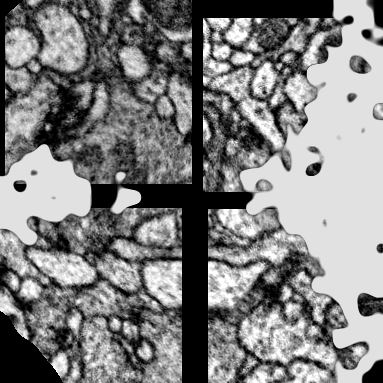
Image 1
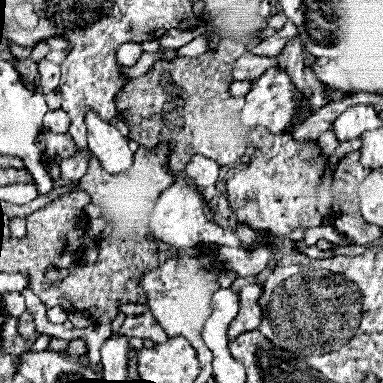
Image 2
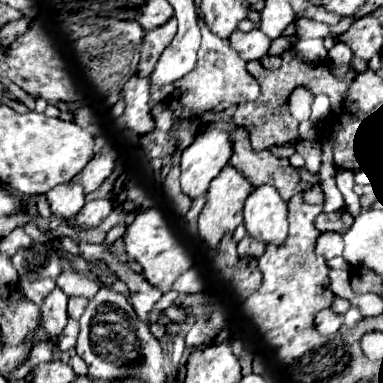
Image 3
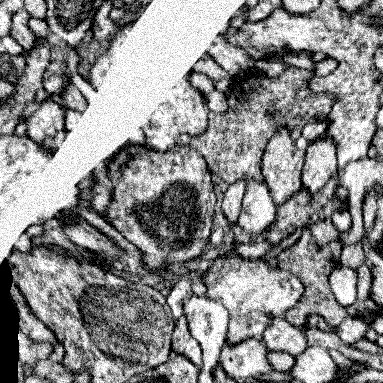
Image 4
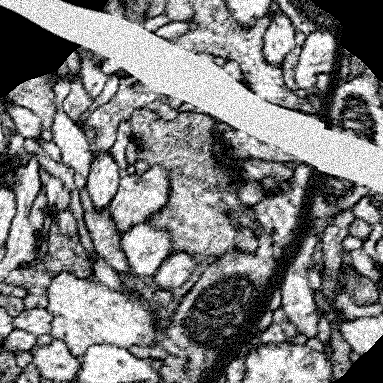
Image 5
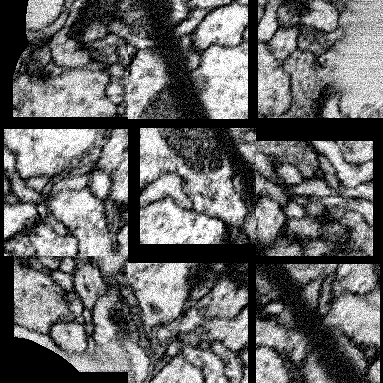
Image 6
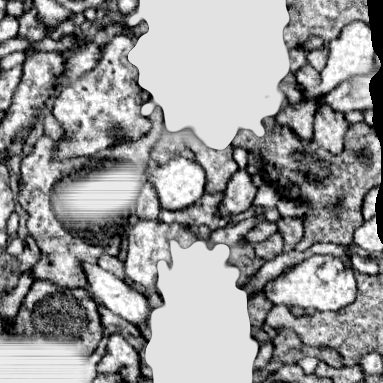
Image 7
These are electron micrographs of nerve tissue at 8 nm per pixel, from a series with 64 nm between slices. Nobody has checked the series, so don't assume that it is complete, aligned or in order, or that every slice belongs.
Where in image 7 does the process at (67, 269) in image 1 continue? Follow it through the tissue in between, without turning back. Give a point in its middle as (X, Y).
(238, 195)

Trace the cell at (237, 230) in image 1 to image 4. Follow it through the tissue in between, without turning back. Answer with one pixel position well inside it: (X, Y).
(168, 206)

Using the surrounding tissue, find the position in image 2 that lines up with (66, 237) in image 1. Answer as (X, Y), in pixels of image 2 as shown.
(125, 115)

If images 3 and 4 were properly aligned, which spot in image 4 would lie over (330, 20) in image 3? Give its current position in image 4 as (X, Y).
(375, 359)

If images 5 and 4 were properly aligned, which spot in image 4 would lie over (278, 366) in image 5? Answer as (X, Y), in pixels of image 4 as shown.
(30, 169)

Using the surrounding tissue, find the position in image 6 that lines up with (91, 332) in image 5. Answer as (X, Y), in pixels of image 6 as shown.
(218, 73)

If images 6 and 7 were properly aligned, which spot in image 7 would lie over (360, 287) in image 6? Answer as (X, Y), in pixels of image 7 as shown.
(341, 122)

